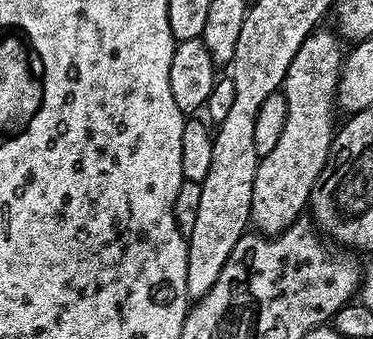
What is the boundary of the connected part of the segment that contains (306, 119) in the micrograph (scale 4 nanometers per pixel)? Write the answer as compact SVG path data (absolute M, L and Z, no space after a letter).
M325 27L319 28L311 33L308 39L304 39L300 51L296 51L296 59L292 59L292 63L288 67L284 82L284 92L288 103L288 120L284 123L284 132L280 135L280 140L276 142L276 147L272 147L272 151L268 151L268 155L258 158L256 179L252 179L250 225L263 235L283 233L303 216L304 210L310 203L312 187L320 179L322 168L326 165L336 132L334 113L336 114L338 80L342 77L344 64L344 49L342 51L341 44L343 45L343 42L337 32L329 33Z

